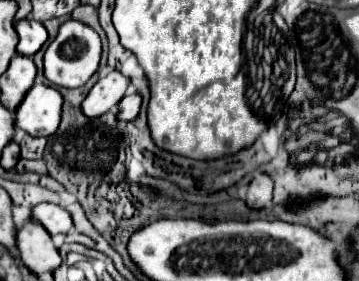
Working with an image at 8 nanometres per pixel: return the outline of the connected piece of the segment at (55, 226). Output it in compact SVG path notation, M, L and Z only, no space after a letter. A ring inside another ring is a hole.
M40 203L40 205L36 205L32 209L32 219L42 223L44 229L50 235L72 231L72 215L66 209L54 205L54 203Z

